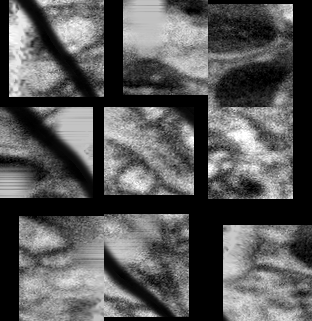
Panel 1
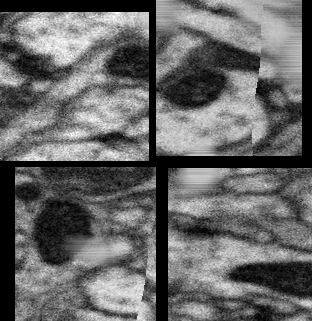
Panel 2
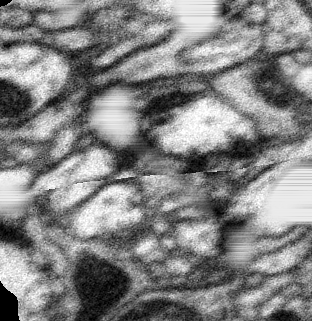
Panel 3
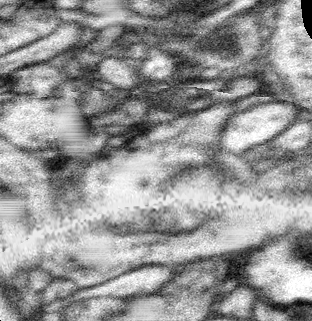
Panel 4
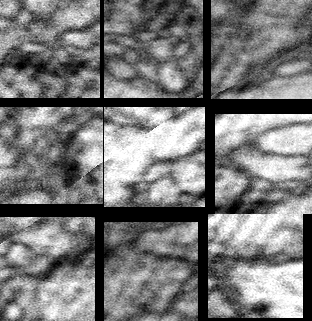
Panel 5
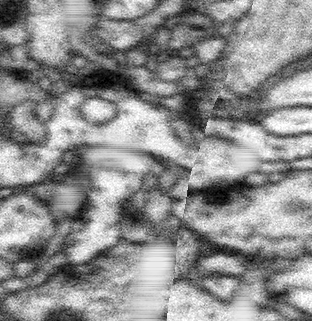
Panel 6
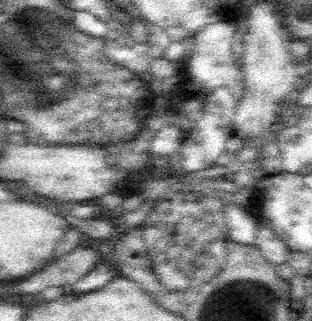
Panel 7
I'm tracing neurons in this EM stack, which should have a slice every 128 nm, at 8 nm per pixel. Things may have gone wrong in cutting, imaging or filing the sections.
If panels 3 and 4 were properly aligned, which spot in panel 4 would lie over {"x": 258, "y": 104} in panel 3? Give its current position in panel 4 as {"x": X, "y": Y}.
{"x": 36, "y": 196}

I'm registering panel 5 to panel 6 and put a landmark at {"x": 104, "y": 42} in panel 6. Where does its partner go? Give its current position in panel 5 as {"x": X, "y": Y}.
{"x": 94, "y": 22}

